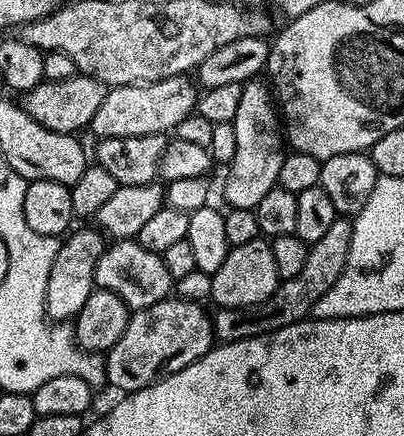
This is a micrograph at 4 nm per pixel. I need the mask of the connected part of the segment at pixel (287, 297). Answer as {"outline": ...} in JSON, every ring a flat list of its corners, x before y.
{"outline":[[337,217,333,225,321,237,321,241,310,244,307,248,305,266,301,273,292,279,284,279,279,284,275,294,269,296,256,307,221,307,211,315,211,324,215,330,215,338,219,343,245,341,258,335,268,335,270,331,281,329,285,325,300,323,311,315,313,305,341,277,345,269,345,261,349,257,349,245,353,241,352,220,347,217]]}

